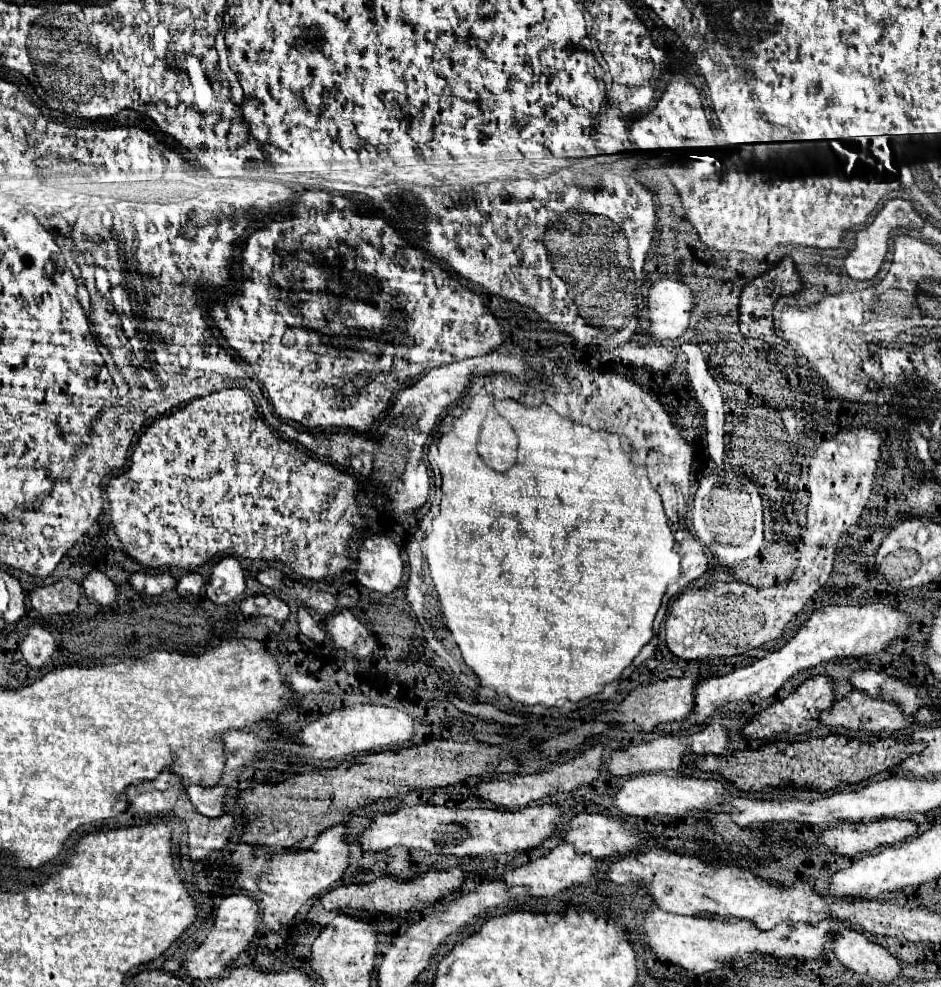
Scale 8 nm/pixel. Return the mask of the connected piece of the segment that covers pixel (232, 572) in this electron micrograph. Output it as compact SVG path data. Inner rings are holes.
M224 557L218 561L206 583L206 597L216 605L226 605L246 591L246 579L240 563L234 557Z

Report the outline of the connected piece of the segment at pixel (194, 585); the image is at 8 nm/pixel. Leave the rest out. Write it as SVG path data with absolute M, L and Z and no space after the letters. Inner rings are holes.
M186 573L180 581L178 581L178 587L176 591L182 595L182 597L188 597L188 595L200 595L204 589L204 579L200 573Z

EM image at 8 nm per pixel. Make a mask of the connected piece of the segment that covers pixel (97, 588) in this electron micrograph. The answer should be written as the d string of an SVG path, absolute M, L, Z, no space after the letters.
M92 571L86 575L86 579L82 581L84 593L88 597L88 601L100 603L100 605L110 605L118 599L118 589L114 585L114 581L104 575L102 571Z

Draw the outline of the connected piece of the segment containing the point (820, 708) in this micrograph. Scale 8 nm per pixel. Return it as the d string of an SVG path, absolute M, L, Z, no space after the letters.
M816 675L806 683L802 683L786 699L756 713L756 717L742 729L742 735L750 739L768 739L772 735L802 735L814 731L820 727L820 713L832 709L834 701L836 701L836 681L824 675Z

